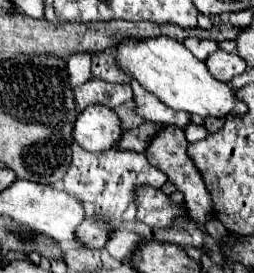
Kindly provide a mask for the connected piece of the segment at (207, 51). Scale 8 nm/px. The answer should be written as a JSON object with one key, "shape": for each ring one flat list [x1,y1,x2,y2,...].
{"shape":[[195,37,186,38,182,44,198,58,198,60,206,60,212,52,218,50,218,44,214,40,198,39]]}

